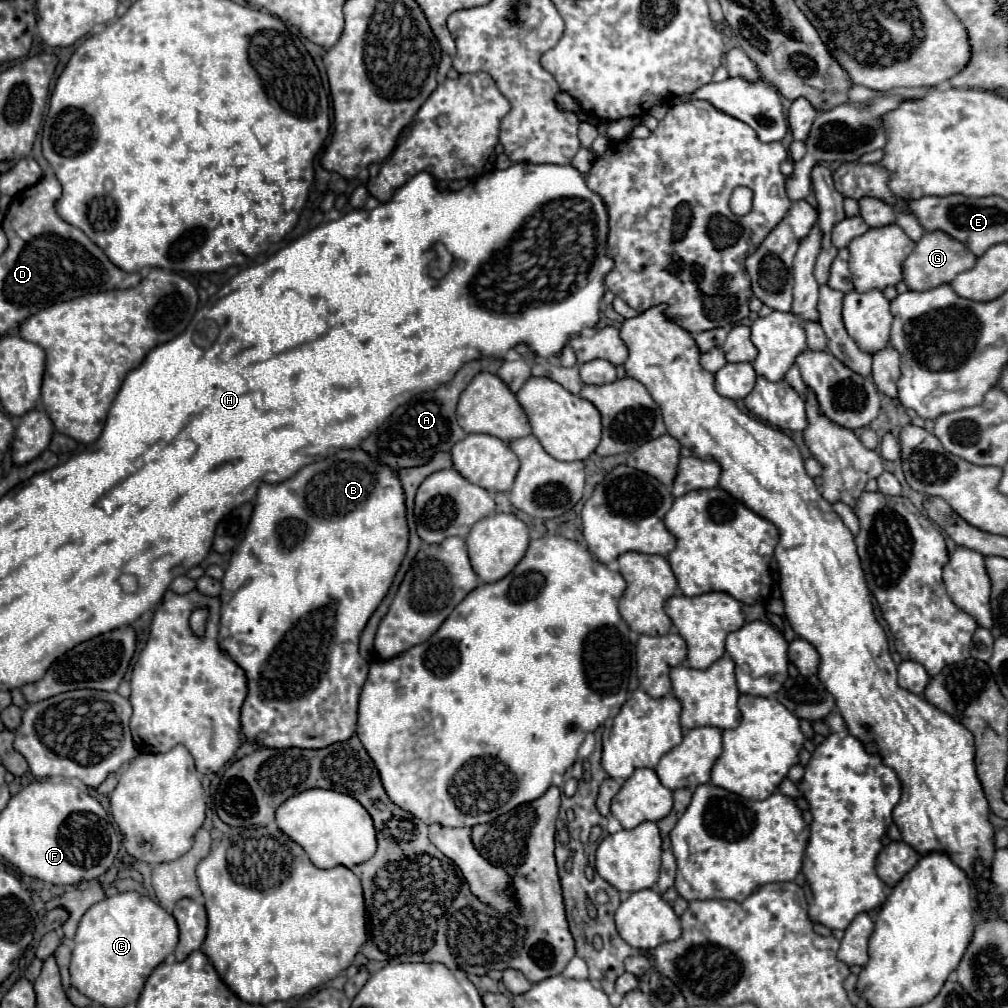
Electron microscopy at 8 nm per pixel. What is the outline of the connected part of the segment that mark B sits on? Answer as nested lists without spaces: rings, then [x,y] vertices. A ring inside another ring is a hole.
[[[361,449],[331,451],[327,459],[305,465],[299,473],[295,473],[291,479],[283,483],[277,483],[277,485],[263,483],[257,491],[255,509],[253,509],[253,515],[251,515],[251,521],[249,521],[249,527],[243,539],[245,541],[231,555],[229,567],[221,581],[223,591],[221,591],[221,623],[219,623],[219,647],[247,675],[247,697],[241,707],[243,737],[247,741],[253,741],[261,747],[271,747],[271,749],[287,749],[287,747],[323,749],[323,747],[329,747],[331,743],[351,739],[351,735],[355,735],[355,725],[357,725],[359,693],[369,673],[369,663],[359,655],[359,635],[365,629],[373,611],[379,607],[379,603],[387,595],[393,583],[393,577],[407,553],[409,529],[407,529],[407,519],[405,519],[405,495],[403,495],[397,475],[389,467],[379,465],[373,457],[369,457]],[[257,539],[275,539],[275,541],[271,545],[257,549]]]

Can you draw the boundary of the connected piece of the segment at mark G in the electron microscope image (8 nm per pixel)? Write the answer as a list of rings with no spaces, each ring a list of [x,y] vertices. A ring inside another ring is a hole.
[[[929,231],[915,245],[913,253],[903,263],[903,281],[909,291],[929,291],[931,287],[939,287],[943,283],[951,283],[955,275],[969,271],[975,267],[977,257],[959,241],[951,239],[943,231]]]

